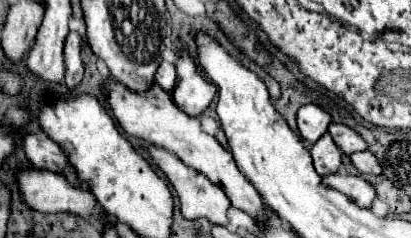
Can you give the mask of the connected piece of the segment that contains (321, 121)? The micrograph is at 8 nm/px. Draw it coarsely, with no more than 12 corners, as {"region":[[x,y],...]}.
{"region":[[301,106],[297,128],[303,140],[319,140],[331,116],[315,106]]}

